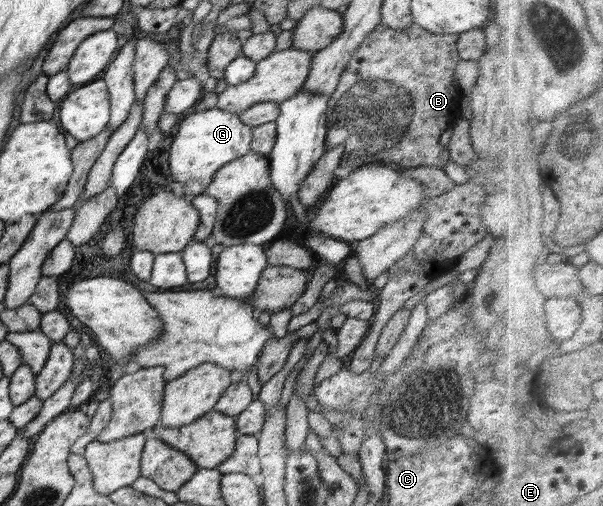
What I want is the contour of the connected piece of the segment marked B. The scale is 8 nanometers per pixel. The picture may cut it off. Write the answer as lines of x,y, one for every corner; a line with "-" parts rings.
379,23
371,34
365,37
357,52
352,56
352,59
347,63
346,69
341,75
337,88
330,94
330,102
327,110
328,118
328,133
325,138
325,146
333,148
342,146
344,157
341,158
341,170
357,170
357,167
367,166
371,164
383,164
396,166
398,168
415,168
420,166
443,168
444,164
450,160
448,148
441,146
440,137
452,124
457,122
461,116
460,102
463,94
456,86
454,72
457,63
460,61
458,55
457,42
458,35
454,34
433,34
428,30
421,28
418,24
411,23
403,30
395,30

